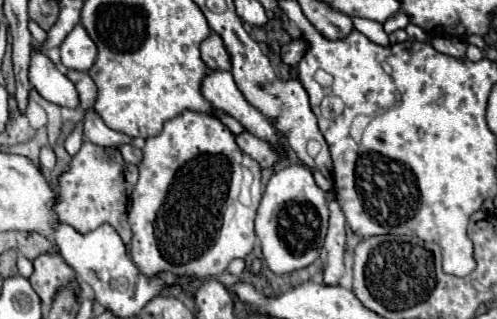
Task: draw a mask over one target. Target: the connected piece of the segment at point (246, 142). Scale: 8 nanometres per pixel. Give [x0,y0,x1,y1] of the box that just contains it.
[237,131,279,167]

